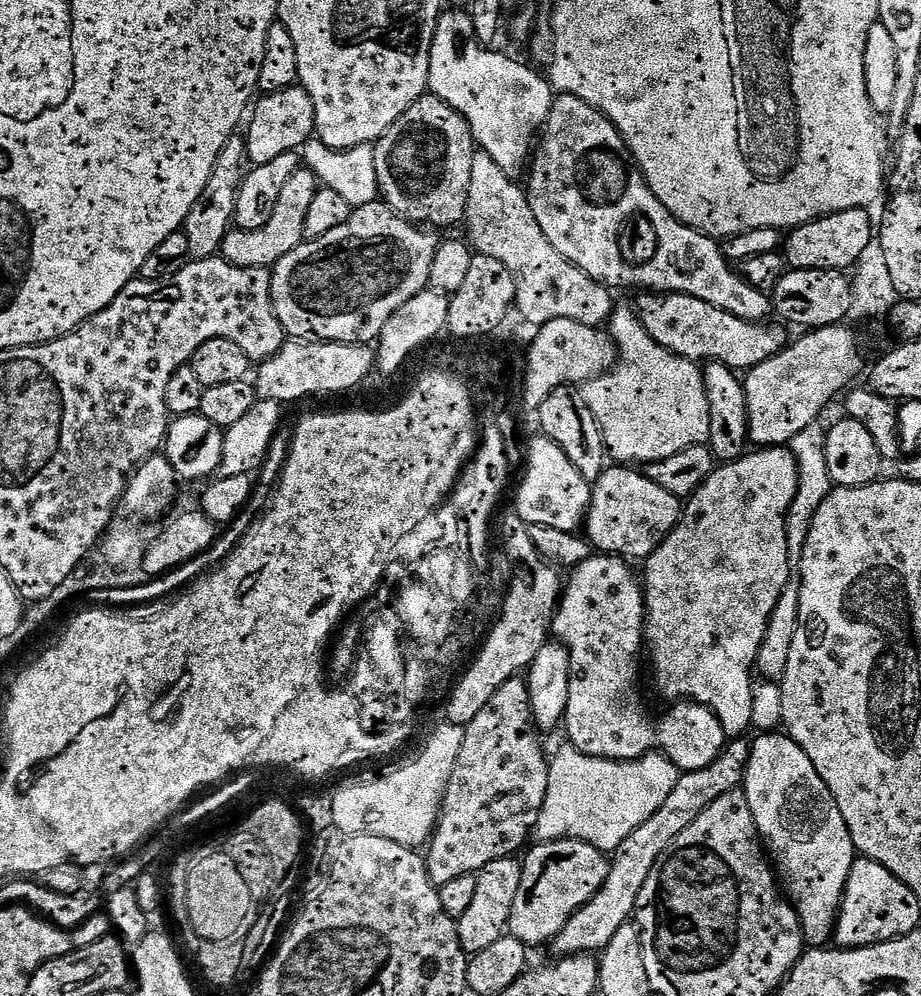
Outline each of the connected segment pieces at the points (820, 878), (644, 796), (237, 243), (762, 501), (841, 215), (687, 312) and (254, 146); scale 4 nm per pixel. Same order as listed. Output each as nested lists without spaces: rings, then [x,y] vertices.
[[[760,734],[756,741],[751,741],[742,791],[750,802],[756,829],[760,831],[763,843],[770,849],[775,871],[786,885],[786,895],[796,909],[805,941],[812,948],[824,948],[836,931],[840,904],[844,901],[844,891],[858,853],[846,826],[846,818],[842,818],[842,810],[824,779],[818,774],[814,762],[810,762],[810,758],[792,741],[791,736],[776,735],[780,734]]]
[[[563,746],[551,757],[548,766],[548,786],[546,788],[546,802],[542,804],[540,817],[536,823],[535,835],[541,841],[546,840],[581,840],[590,842],[605,854],[615,853],[646,822],[646,818],[653,816],[670,798],[670,790],[682,775],[679,768],[669,756],[659,751],[649,752],[647,756],[637,760],[603,760],[579,752],[577,748]]]
[[[307,166],[300,167],[294,174],[290,174],[290,182],[286,182],[286,187],[278,198],[278,206],[274,206],[270,222],[258,230],[230,230],[222,242],[219,255],[234,266],[271,269],[273,264],[286,258],[290,250],[304,243],[306,210],[310,210],[310,202],[314,202],[317,187],[315,174]]]
[[[764,446],[759,450],[749,451],[739,460],[721,463],[710,474],[710,478],[706,478],[706,482],[700,489],[693,496],[687,497],[676,528],[646,561],[646,567],[648,567],[648,580],[646,576],[646,648],[647,651],[652,651],[652,668],[656,671],[656,684],[660,687],[662,695],[669,696],[669,701],[685,700],[697,704],[707,704],[716,713],[716,717],[724,723],[724,734],[728,738],[743,737],[744,731],[753,727],[754,698],[752,690],[754,679],[752,680],[752,672],[754,676],[756,659],[760,653],[764,635],[768,630],[768,623],[784,591],[790,586],[791,580],[788,579],[791,576],[793,579],[794,576],[794,560],[788,557],[788,543],[790,543],[788,511],[798,494],[799,486],[800,467],[796,462],[796,456],[784,446]]]
[[[851,208],[832,212],[828,216],[800,224],[789,233],[784,244],[785,259],[791,269],[851,269],[859,260],[862,251],[874,237],[874,224],[865,208]]]
[[[666,292],[663,294],[644,294],[638,303],[638,315],[646,326],[646,330],[666,350],[670,350],[679,356],[693,362],[719,362],[737,370],[747,370],[758,366],[762,362],[771,360],[774,354],[778,354],[790,344],[789,329],[779,323],[757,322],[754,320],[743,320],[741,316],[730,314],[718,306],[710,306],[710,302],[702,302],[702,298],[687,296],[681,292]]]
[[[299,86],[281,92],[269,92],[255,101],[247,124],[249,161],[253,165],[265,164],[280,157],[281,154],[303,149],[304,145],[313,139],[316,130],[314,102],[310,102],[310,94],[306,94],[306,90]]]

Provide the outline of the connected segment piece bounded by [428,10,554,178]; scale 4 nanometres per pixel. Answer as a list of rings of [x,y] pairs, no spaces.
[[[445,10],[440,14],[440,21],[436,23],[436,33],[434,34],[434,42],[432,43],[432,49],[430,50],[430,78],[428,79],[428,86],[431,95],[442,98],[444,102],[451,105],[453,109],[460,112],[464,120],[472,130],[472,138],[476,141],[477,145],[483,151],[489,152],[496,161],[496,163],[505,169],[509,176],[516,178],[519,177],[520,167],[527,165],[530,160],[530,153],[534,148],[534,141],[537,139],[538,133],[543,129],[544,123],[548,121],[548,115],[552,109],[554,103],[554,89],[550,83],[547,75],[539,76],[535,72],[537,69],[533,67],[531,63],[523,64],[520,60],[515,60],[512,56],[507,56],[504,52],[492,52],[491,47],[485,46],[476,39],[476,31],[474,30],[474,22],[471,15],[467,11],[464,12],[451,12],[451,10]]]

